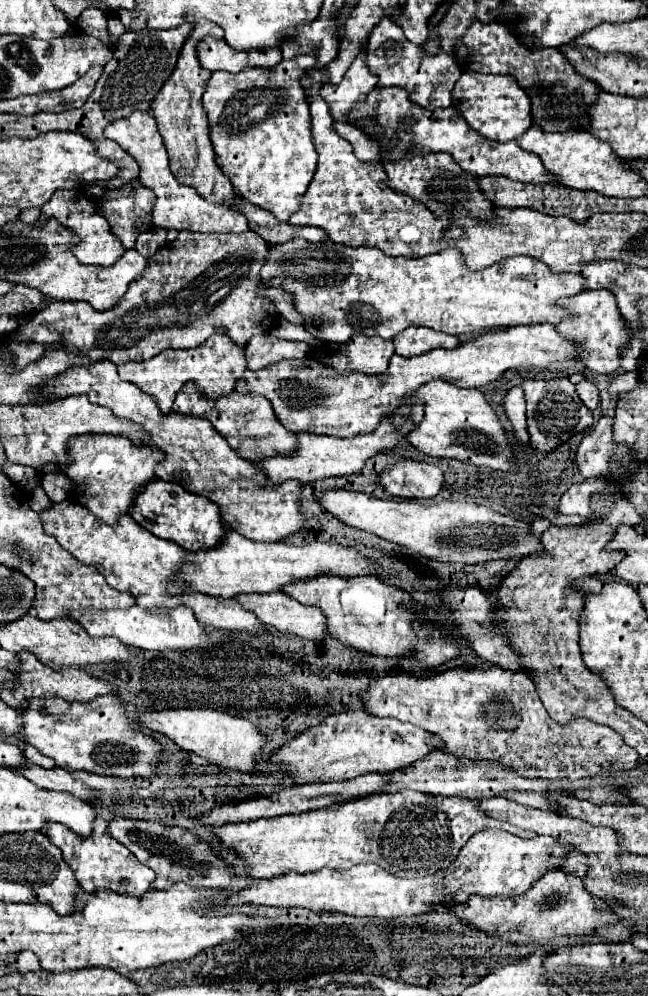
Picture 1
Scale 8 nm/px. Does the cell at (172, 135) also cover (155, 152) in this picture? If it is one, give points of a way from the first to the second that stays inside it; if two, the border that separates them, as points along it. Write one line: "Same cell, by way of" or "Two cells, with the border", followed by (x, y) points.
Two cells, with the border (152, 112), (163, 143), (167, 148), (171, 171), (177, 178), (177, 181), (196, 189), (200, 196), (217, 204)

